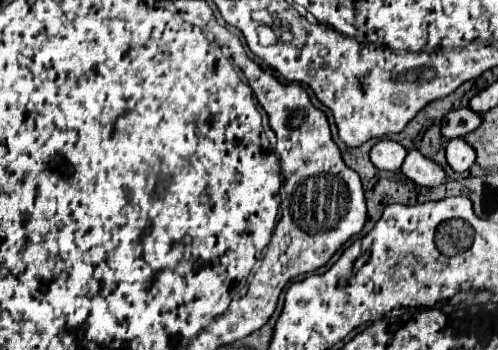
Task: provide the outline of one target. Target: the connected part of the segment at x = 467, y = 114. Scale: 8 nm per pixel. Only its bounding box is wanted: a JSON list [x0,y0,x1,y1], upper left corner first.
[442,107,482,139]

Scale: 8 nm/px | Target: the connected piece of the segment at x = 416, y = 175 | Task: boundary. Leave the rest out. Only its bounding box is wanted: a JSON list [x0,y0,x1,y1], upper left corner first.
[400,151,448,187]

